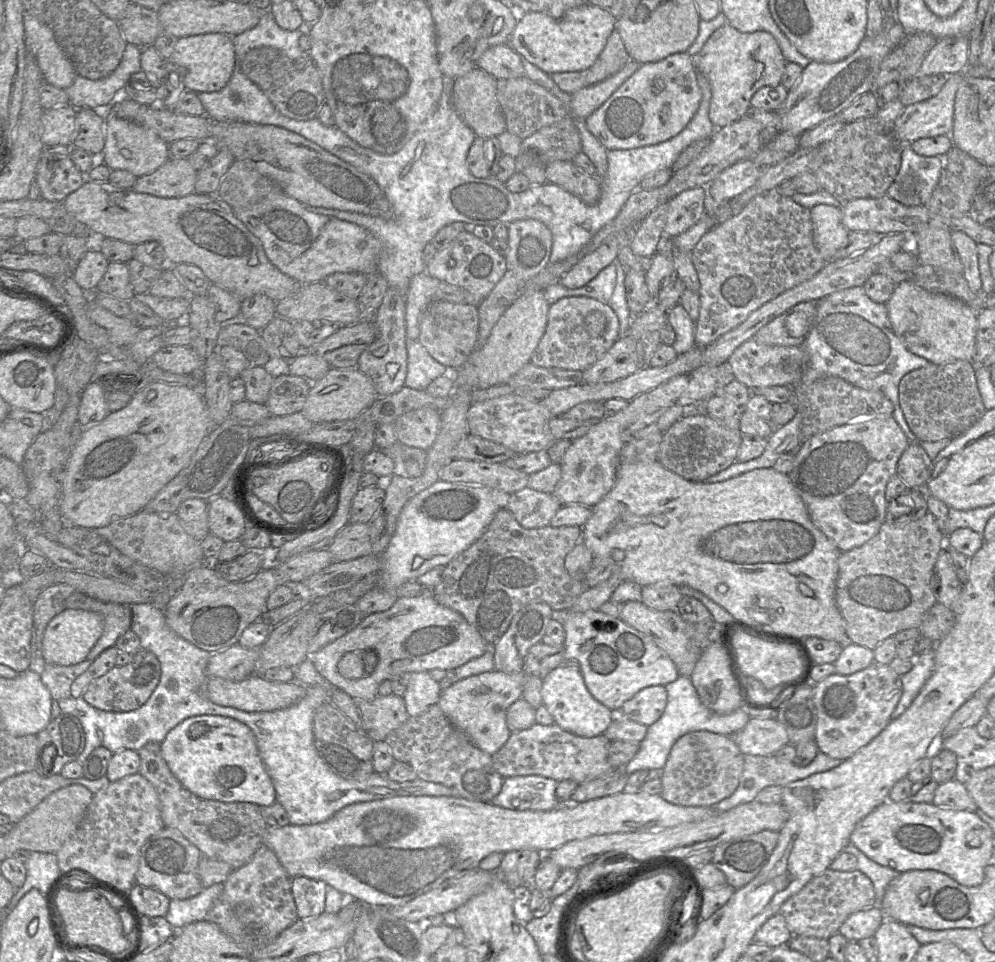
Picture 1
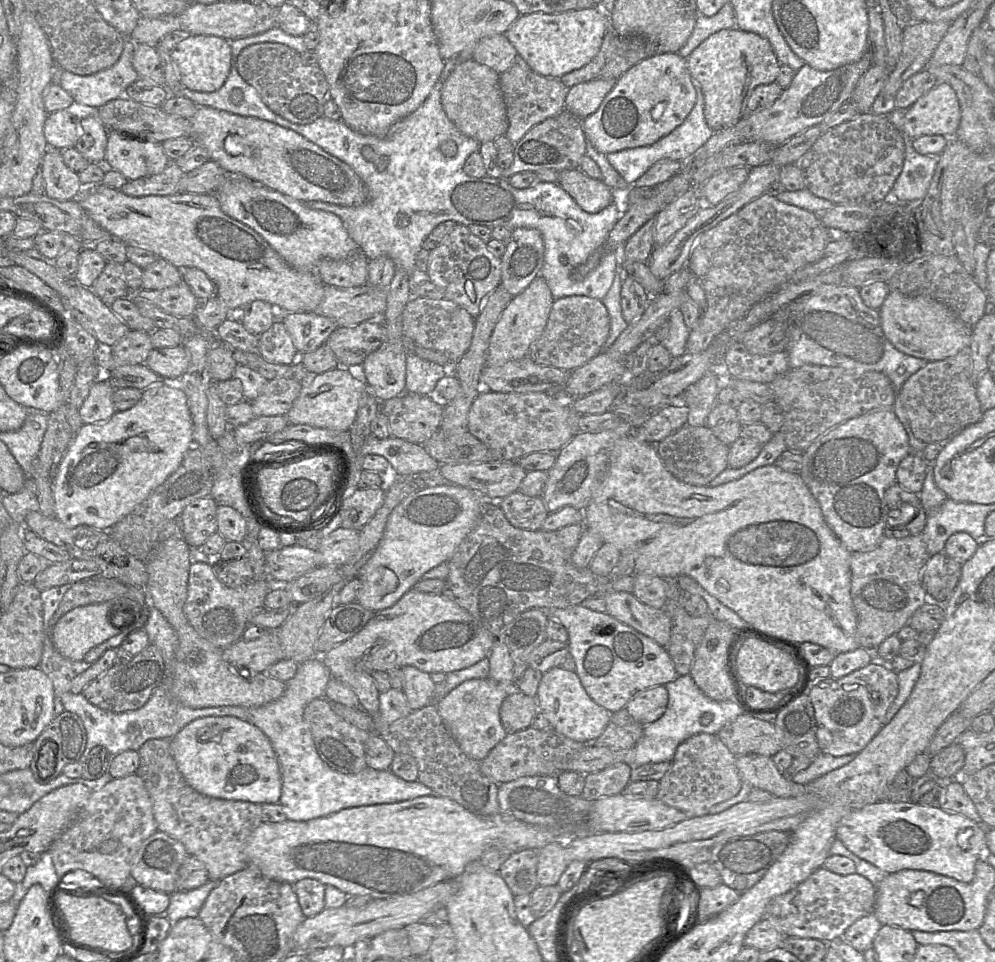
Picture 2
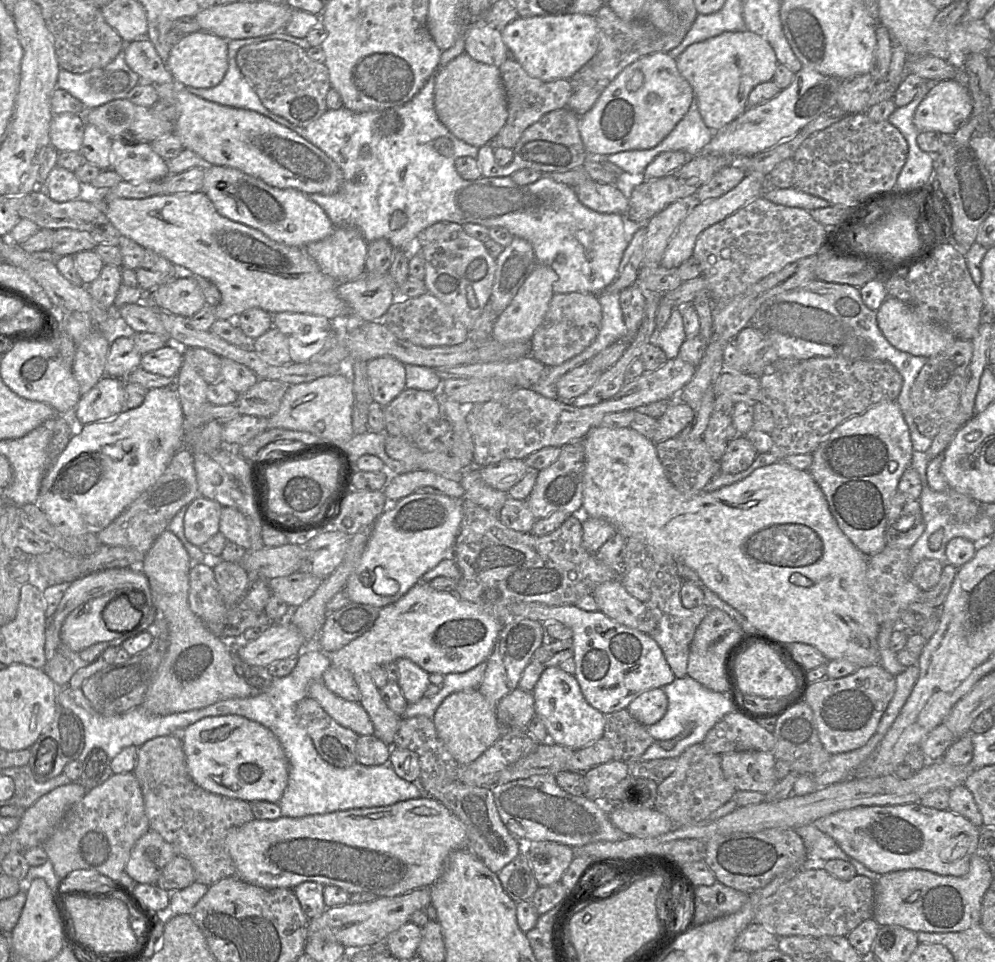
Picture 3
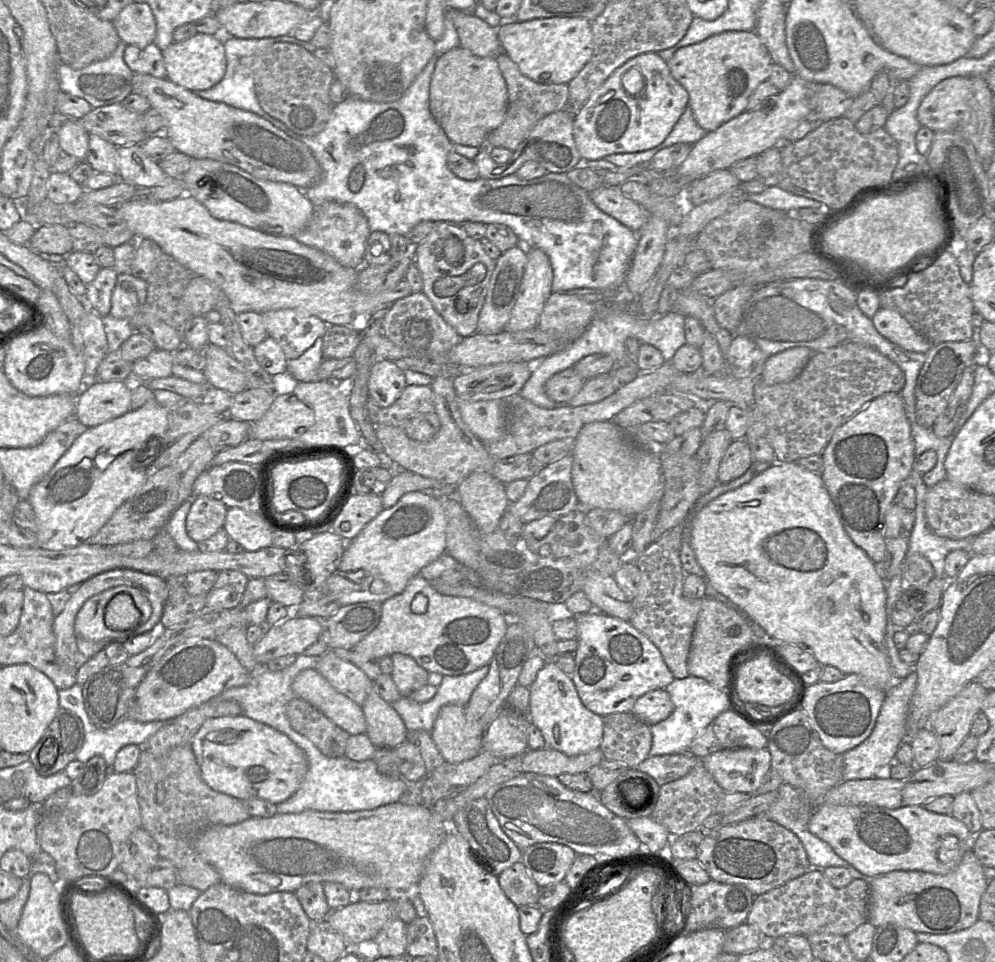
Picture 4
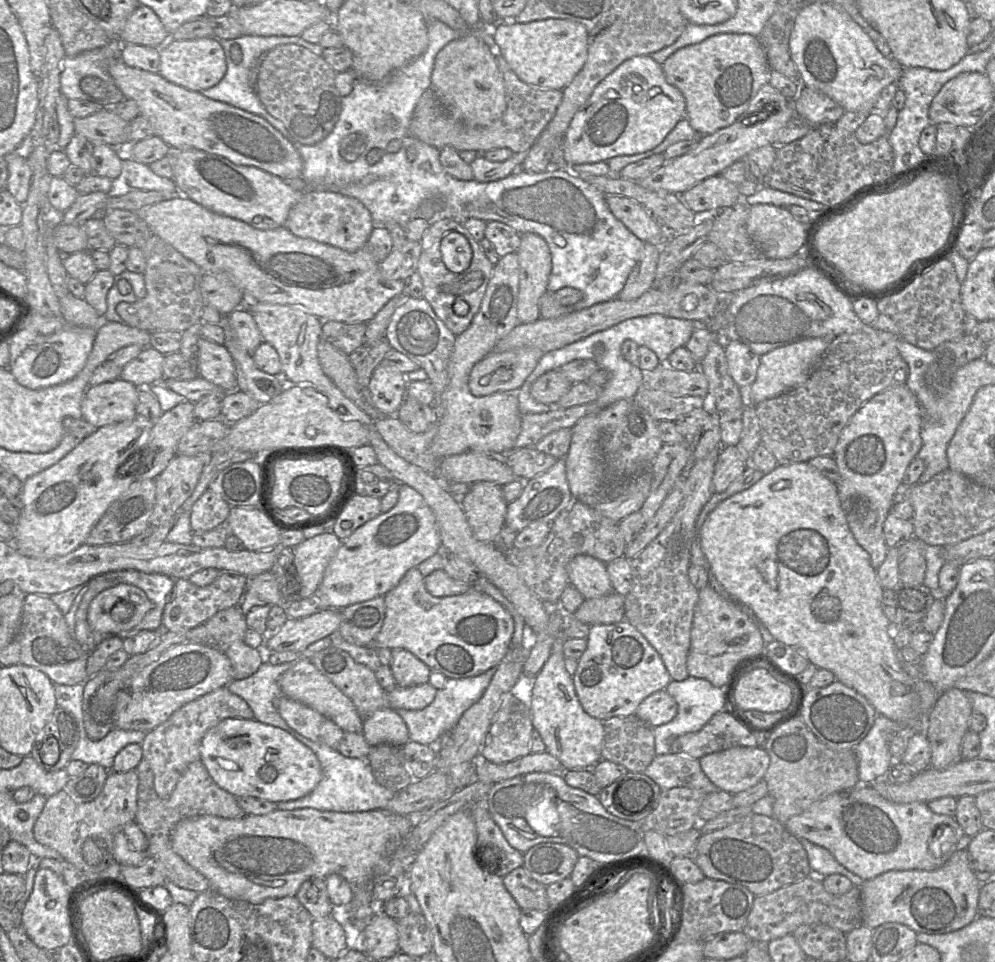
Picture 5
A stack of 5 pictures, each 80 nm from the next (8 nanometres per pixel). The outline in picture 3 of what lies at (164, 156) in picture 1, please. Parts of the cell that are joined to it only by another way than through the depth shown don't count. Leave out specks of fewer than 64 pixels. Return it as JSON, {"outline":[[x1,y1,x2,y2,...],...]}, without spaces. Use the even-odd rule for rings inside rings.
{"outline":[[113,140,111,155,111,169,129,183,161,180,170,174,166,160,156,154,149,143]]}

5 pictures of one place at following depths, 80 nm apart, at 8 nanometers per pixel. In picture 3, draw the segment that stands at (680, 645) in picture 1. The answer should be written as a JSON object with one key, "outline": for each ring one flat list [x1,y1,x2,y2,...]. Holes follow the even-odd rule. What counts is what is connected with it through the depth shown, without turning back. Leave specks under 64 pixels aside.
{"outline":[[620,580,605,582,592,593,599,611,626,627,650,634,657,626,653,612,623,587]]}

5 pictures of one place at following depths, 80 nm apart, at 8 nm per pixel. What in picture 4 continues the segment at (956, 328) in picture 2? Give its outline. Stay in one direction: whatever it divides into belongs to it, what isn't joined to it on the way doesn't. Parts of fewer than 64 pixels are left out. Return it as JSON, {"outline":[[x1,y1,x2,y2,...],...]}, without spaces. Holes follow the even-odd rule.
{"outline":[[880,308,872,322,883,337,904,350,927,353,933,345,896,310]]}

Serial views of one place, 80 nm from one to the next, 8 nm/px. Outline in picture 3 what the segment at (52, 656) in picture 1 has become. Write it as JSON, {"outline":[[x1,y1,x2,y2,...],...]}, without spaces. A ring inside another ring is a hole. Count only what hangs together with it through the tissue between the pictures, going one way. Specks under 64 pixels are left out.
{"outline":[[131,589,111,591,78,606,66,617,61,628,63,643,79,653,91,645,122,637,123,633,108,629,103,620,105,607,121,595,128,596,131,604,137,610,143,611,145,598,141,592]]}

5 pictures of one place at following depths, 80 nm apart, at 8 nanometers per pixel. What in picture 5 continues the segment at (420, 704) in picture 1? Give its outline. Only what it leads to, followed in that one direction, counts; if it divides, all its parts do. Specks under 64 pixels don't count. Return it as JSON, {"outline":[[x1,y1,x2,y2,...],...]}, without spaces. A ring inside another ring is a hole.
{"outline":[[402,648,391,650,389,667,397,686,403,688,427,683,431,672,424,662]]}

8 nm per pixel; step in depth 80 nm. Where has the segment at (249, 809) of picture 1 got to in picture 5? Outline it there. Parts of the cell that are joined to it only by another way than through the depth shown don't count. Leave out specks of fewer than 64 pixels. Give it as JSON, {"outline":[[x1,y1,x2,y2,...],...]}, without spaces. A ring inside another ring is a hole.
{"outline":[[142,759,135,770,139,778,135,821,146,836,147,857,155,859,163,866,167,881,198,893,209,890,210,884,207,878,174,852,171,835,176,825,187,818,210,815,236,819,246,815,236,797,215,783,201,760,187,767,171,795,165,799,160,798,155,791,154,774,146,760]]}

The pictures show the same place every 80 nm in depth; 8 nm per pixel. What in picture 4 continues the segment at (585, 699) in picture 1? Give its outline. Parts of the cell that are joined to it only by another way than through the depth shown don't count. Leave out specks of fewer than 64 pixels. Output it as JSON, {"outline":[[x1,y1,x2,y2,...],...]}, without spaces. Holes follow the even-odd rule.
{"outline":[[547,660,528,689,530,691,528,718,541,731,546,748,568,756,586,754,600,749,603,717,591,712,583,705,571,676,564,673,555,660]]}

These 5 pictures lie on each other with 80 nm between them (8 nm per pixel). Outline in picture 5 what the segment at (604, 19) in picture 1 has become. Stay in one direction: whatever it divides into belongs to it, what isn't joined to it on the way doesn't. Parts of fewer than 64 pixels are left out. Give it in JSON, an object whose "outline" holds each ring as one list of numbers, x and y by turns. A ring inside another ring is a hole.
{"outline":[[549,18,527,23,510,20,494,27,494,41,496,52,504,57,520,80,538,88,563,90,587,60,589,30,581,23,566,19]]}

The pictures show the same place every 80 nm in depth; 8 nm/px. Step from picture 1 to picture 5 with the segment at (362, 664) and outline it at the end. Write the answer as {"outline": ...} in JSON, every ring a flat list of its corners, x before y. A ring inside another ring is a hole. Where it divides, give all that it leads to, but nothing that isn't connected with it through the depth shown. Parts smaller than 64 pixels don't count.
{"outline":[[417,567,409,569,397,586,384,595,384,605,384,621,372,646,405,649,424,662,431,671,438,671,448,679,474,677,496,668,510,649,514,622,500,603,476,589,460,595,434,597,426,590,424,576],[388,706,364,717,361,733,371,747,380,744,403,746,409,741,409,731,405,722]]}

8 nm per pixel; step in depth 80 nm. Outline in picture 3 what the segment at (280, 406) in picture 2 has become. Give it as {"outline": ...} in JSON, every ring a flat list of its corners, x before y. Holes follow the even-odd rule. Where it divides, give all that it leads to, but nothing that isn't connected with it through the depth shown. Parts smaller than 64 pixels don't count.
{"outline":[[259,379,235,403,241,415,270,417,279,409,289,385,279,380]]}

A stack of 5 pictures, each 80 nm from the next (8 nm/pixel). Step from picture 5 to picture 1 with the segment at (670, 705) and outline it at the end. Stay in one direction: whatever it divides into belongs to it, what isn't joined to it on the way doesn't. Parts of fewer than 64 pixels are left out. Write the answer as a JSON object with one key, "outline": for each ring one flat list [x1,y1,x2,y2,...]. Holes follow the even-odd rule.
{"outline":[[655,685,643,688,627,700,619,711,613,712,618,712,618,716,649,727,662,716,666,705,665,686]]}

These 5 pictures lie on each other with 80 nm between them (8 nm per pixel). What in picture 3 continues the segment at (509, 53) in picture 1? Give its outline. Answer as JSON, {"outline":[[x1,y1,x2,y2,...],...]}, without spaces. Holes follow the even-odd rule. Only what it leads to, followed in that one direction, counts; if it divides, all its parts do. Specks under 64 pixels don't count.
{"outline":[[475,20,464,30,464,53,475,61,499,67,508,57,501,29]]}

